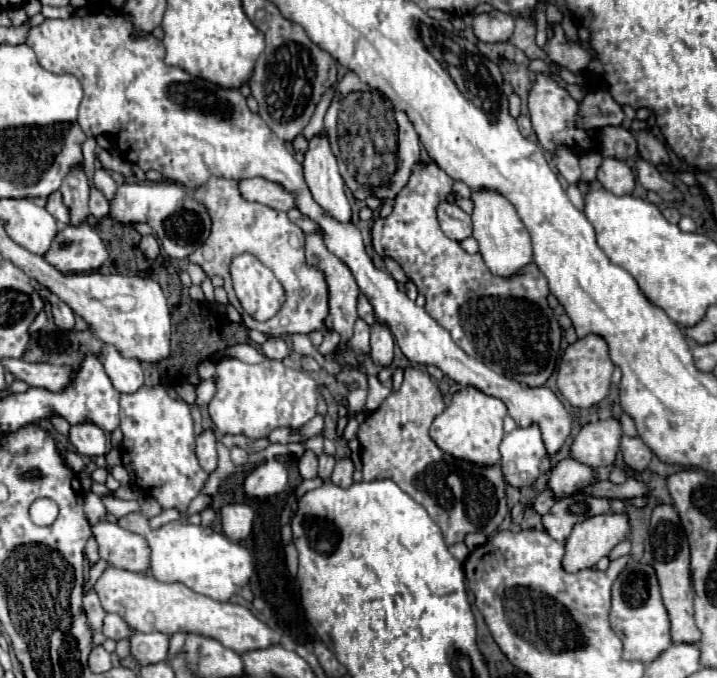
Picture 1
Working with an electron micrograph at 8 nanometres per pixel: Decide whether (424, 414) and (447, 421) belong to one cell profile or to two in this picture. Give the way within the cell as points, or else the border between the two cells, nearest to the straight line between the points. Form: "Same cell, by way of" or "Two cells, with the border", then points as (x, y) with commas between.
Two cells, with the border (447, 405), (443, 413), (435, 417), (430, 426), (431, 439), (433, 439), (443, 453), (446, 453), (446, 456), (462, 459), (479, 466)

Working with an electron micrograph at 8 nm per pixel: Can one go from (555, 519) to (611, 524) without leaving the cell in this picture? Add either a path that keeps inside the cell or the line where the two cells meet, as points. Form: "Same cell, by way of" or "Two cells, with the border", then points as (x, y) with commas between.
Two cells, with the border (564, 544), (565, 539), (567, 539), (572, 528), (577, 523), (610, 512)

